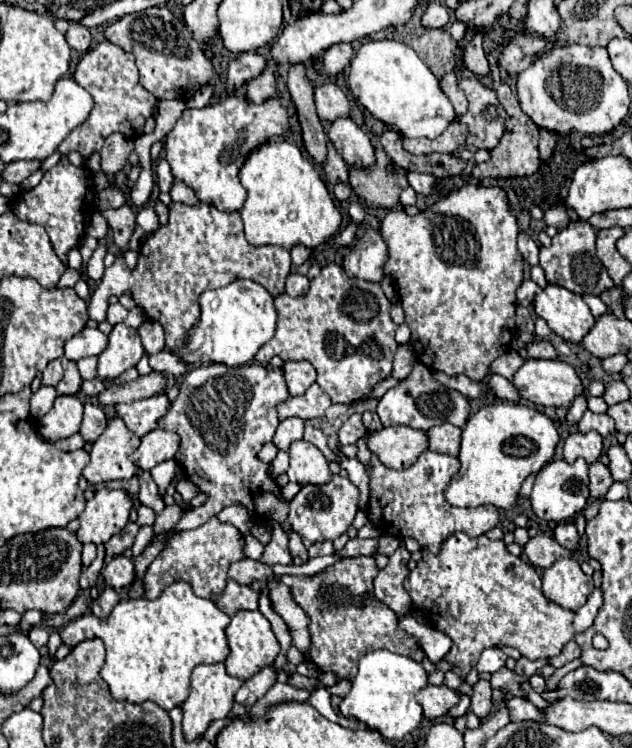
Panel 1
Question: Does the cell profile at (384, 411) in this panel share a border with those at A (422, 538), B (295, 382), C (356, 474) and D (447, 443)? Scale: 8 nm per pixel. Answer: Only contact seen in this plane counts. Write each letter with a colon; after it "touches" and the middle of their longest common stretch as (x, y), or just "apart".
A: apart
B: apart
C: apart
D: touches (444, 423)

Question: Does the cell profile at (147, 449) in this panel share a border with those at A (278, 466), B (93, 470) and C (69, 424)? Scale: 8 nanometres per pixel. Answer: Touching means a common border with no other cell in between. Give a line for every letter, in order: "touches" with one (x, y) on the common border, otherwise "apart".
A: apart
B: touches (133, 452)
C: apart

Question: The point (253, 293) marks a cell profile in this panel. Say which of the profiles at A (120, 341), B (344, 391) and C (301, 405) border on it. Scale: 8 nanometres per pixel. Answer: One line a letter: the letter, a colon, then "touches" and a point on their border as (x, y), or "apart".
A: apart
B: touches (274, 331)
C: apart

